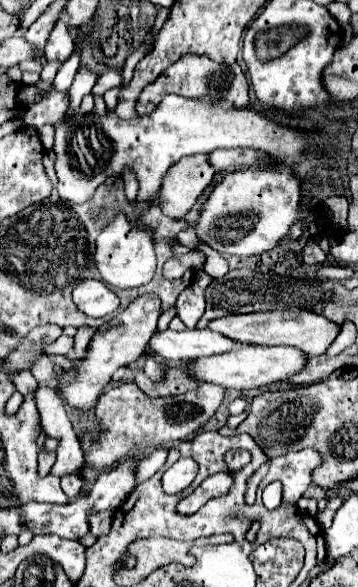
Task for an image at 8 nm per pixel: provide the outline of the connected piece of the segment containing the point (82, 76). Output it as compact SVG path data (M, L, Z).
M78 68L78 72L76 72L76 76L74 76L74 84L70 86L70 104L68 112L64 118L68 118L76 112L76 110L80 107L80 100L84 98L84 94L90 94L92 92L92 86L96 84L96 80L98 80L98 74L94 74L94 72L90 72L88 68Z

